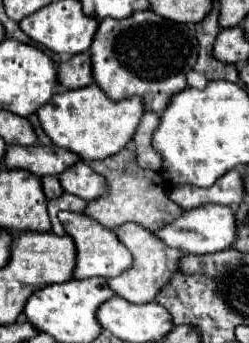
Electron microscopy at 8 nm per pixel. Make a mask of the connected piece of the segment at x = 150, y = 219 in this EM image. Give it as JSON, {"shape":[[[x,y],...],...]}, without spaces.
{"shape":[[[124,148],[118,154],[104,158],[104,160],[92,160],[88,162],[88,166],[104,176],[108,192],[102,198],[92,200],[84,214],[90,216],[92,220],[104,224],[104,228],[118,228],[126,222],[136,222],[140,226],[144,226],[146,230],[154,232],[166,224],[170,224],[174,218],[178,218],[182,214],[182,208],[176,206],[168,196],[166,196],[166,182],[162,180],[160,172],[152,172],[152,170],[142,170],[136,160],[132,150]]]}

